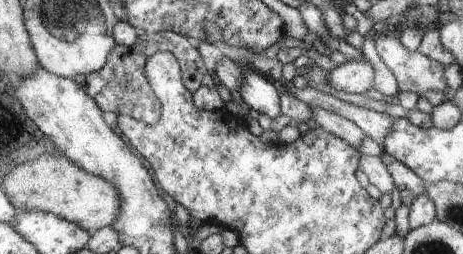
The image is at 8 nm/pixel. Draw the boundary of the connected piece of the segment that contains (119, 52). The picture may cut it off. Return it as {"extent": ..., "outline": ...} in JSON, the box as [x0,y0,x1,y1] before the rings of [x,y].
{"extent":[75,30,209,125],"outline":[[[173,30],[143,32],[140,33],[138,42],[132,46],[117,44],[111,50],[101,69],[88,74],[76,75],[75,81],[89,93],[103,111],[112,111],[117,116],[121,114],[131,116],[147,125],[153,125],[161,117],[162,106],[145,78],[145,61],[150,55],[157,52],[172,53],[181,64],[182,82],[193,93],[202,86],[203,77],[209,73],[204,61],[201,61],[197,53],[196,43],[197,41],[193,37],[182,36]]]}

